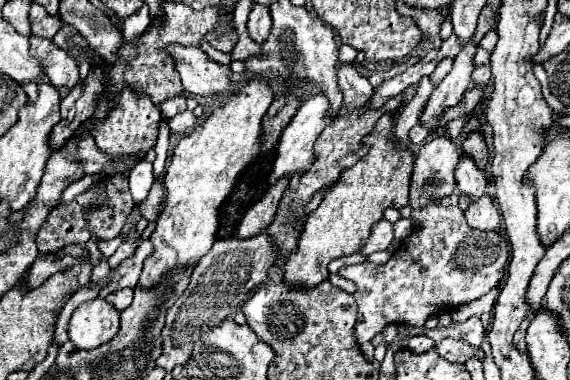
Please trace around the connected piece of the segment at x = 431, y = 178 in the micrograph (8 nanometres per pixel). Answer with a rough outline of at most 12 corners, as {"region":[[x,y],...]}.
{"region":[[427,141],[415,157],[409,205],[451,195],[459,151]]}

